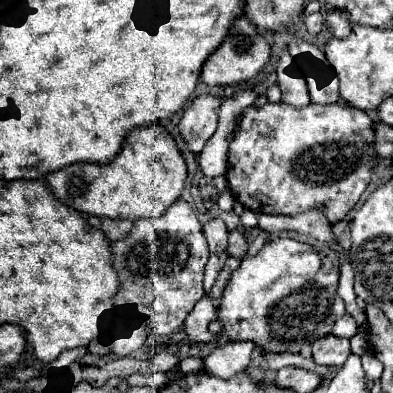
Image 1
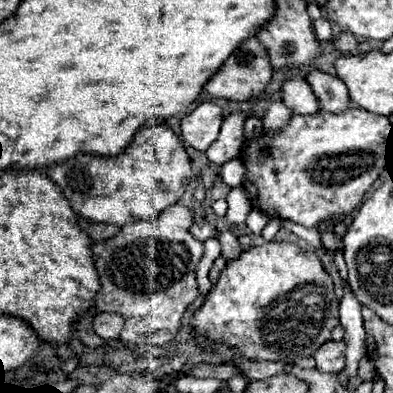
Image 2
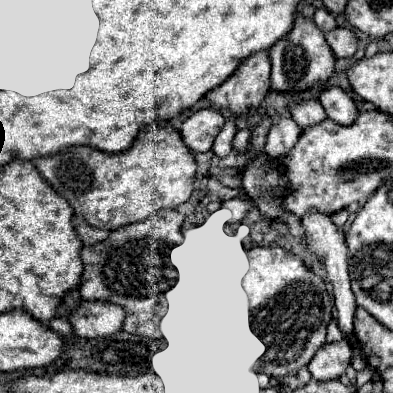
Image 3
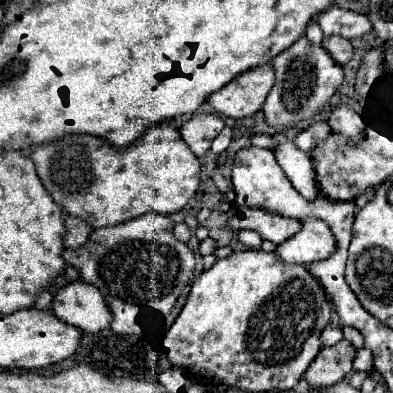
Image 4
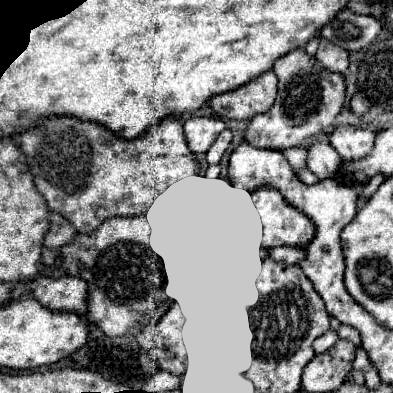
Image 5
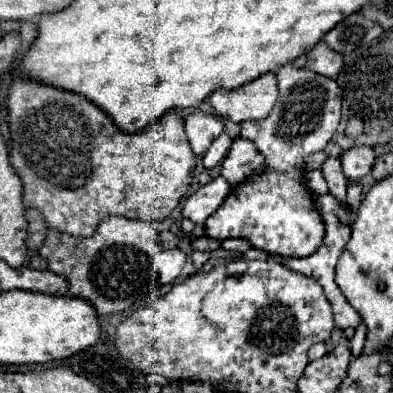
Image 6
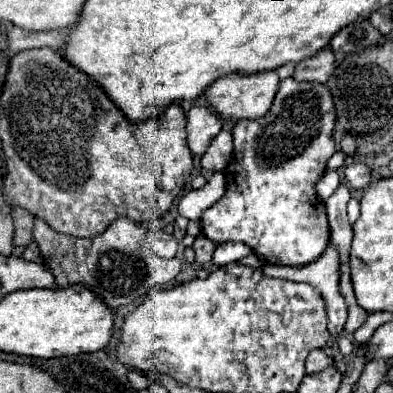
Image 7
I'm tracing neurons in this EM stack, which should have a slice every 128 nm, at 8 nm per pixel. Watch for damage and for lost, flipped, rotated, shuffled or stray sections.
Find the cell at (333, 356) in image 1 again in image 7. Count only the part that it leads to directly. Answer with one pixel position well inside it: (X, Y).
(317, 390)

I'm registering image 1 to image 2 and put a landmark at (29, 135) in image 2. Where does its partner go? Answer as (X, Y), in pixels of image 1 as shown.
(24, 135)

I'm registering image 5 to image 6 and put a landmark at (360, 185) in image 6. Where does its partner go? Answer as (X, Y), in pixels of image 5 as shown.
(360, 185)

